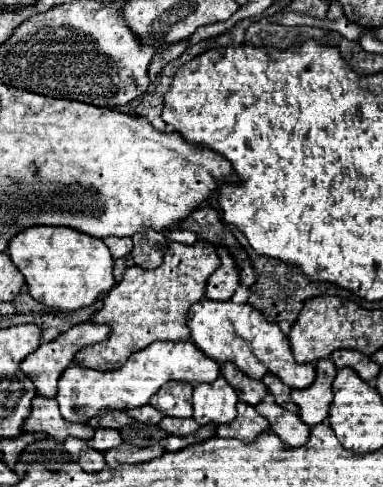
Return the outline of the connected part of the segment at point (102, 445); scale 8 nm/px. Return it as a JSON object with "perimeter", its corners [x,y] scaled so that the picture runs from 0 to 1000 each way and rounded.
{"perimeter":[[[264,877],[248,881],[248,897],[227,906],[227,914],[232,914],[238,922],[264,926],[264,930],[311,918],[316,910],[321,910],[321,901],[316,901],[311,885],[295,885],[295,881],[264,881]]]}

